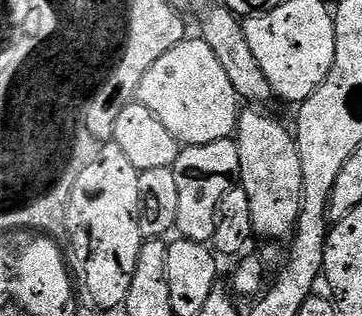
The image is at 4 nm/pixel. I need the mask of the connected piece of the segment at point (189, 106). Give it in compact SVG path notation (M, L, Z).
M186 40L165 52L141 80L137 101L145 104L183 146L213 144L213 140L232 137L241 113L239 93L225 76L213 48L202 40Z

